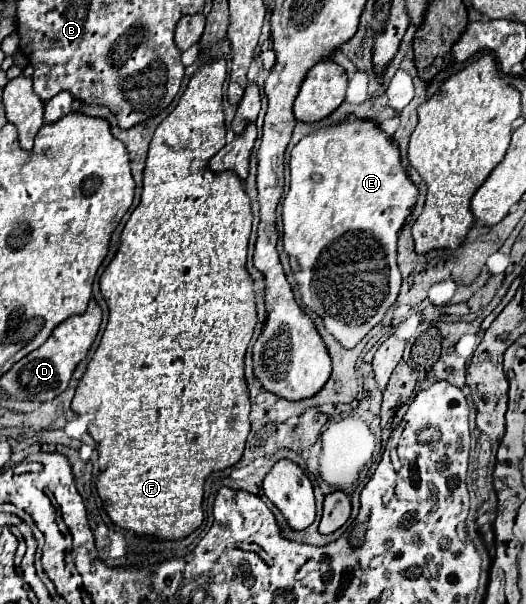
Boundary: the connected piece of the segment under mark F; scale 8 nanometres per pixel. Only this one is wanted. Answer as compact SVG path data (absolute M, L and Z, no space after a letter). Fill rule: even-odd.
M224 59L212 61L198 69L198 73L190 79L184 95L180 97L178 107L158 125L146 159L144 169L144 189L142 189L142 201L132 211L124 231L122 231L122 245L104 271L100 279L102 295L110 309L110 319L106 325L106 331L102 335L100 347L96 349L86 375L82 377L76 395L72 399L72 411L76 415L94 415L94 421L88 425L88 433L98 445L98 481L96 491L104 503L104 511L108 513L110 521L118 527L124 527L128 531L134 531L138 537L148 535L154 539L164 541L180 541L188 537L192 531L196 531L204 519L202 513L202 497L204 497L204 483L212 471L220 471L226 467L232 467L240 461L246 445L246 437L250 433L250 397L244 381L244 353L252 339L252 331L256 325L256 301L254 301L254 281L250 279L246 271L246 249L248 249L248 237L252 229L252 211L250 211L250 199L242 185L242 199L210 199L220 195L220 177L214 175L208 169L208 161L226 145L226 127L224 127L224 113L222 113L222 85L226 81L226 63ZM230 417L236 417L234 423L230 423Z

